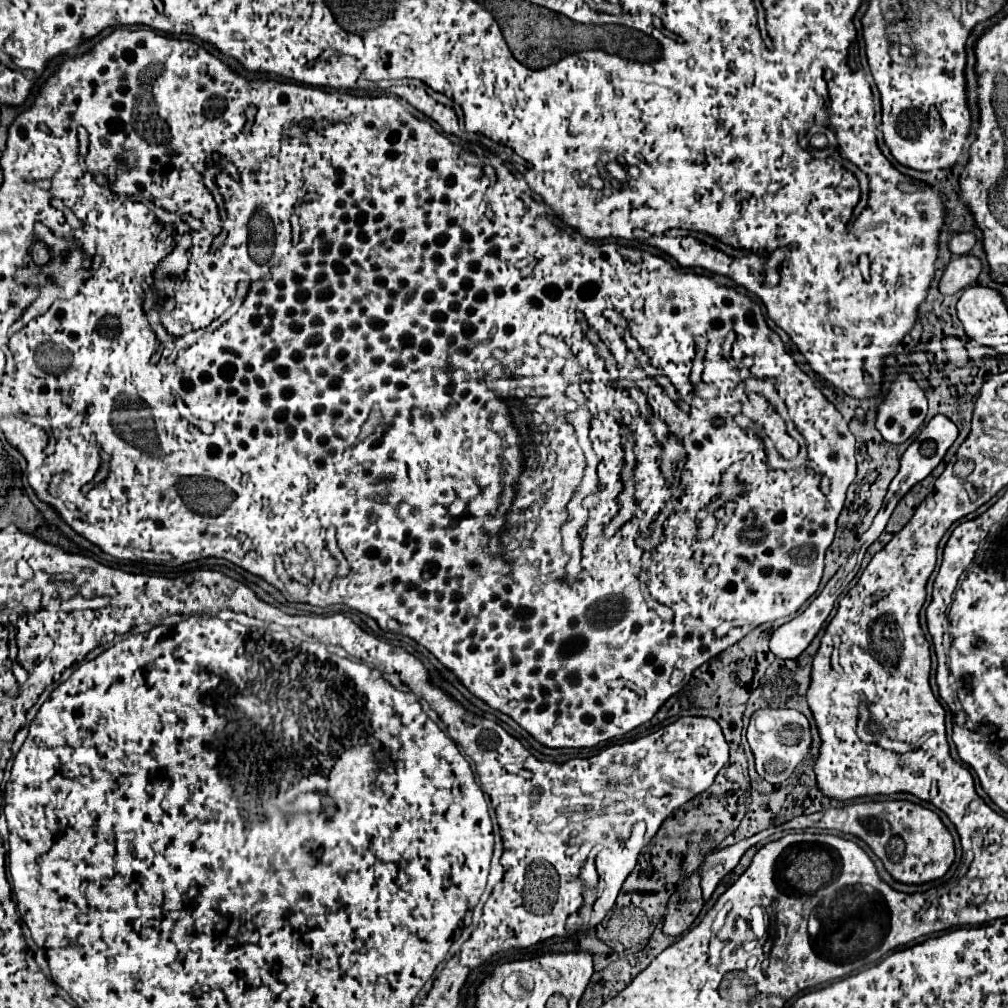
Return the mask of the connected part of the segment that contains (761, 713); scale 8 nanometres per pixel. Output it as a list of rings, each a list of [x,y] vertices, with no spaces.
[[[758,709],[750,717],[748,743],[756,757],[756,771],[768,783],[786,781],[792,771],[808,757],[812,745],[810,721],[796,709]]]

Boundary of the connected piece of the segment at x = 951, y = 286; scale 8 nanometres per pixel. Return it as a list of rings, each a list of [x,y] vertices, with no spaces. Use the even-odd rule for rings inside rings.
[[[962,255],[962,257],[950,261],[938,287],[944,295],[954,295],[954,293],[966,289],[968,285],[972,285],[978,279],[980,271],[982,271],[982,261],[978,257]]]

